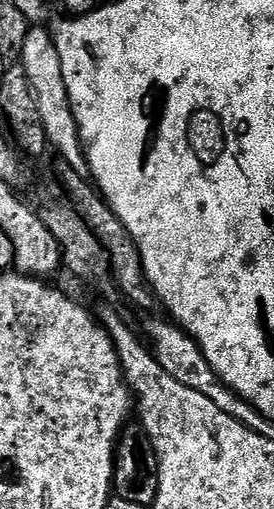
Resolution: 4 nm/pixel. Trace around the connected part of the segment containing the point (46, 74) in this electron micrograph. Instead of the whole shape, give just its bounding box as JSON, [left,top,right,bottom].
[20,25,90,176]

